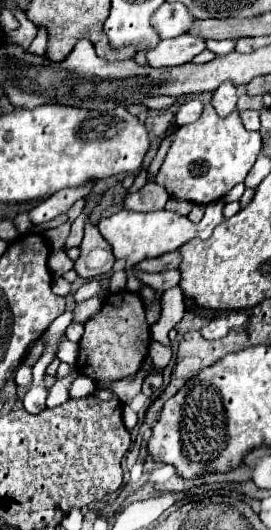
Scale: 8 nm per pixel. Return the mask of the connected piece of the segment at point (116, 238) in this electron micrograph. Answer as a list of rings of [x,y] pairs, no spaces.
[[[215,201],[206,205],[206,210],[201,223],[191,223],[187,217],[179,215],[179,213],[171,213],[171,211],[149,211],[149,213],[135,213],[135,211],[119,211],[115,215],[111,215],[109,219],[101,219],[97,229],[103,235],[103,239],[111,245],[115,259],[121,259],[127,263],[127,267],[137,265],[139,261],[145,259],[153,259],[159,255],[165,255],[173,249],[179,249],[181,245],[185,245],[191,239],[205,240],[211,233],[213,227],[217,225],[217,221],[223,219],[223,201]]]

